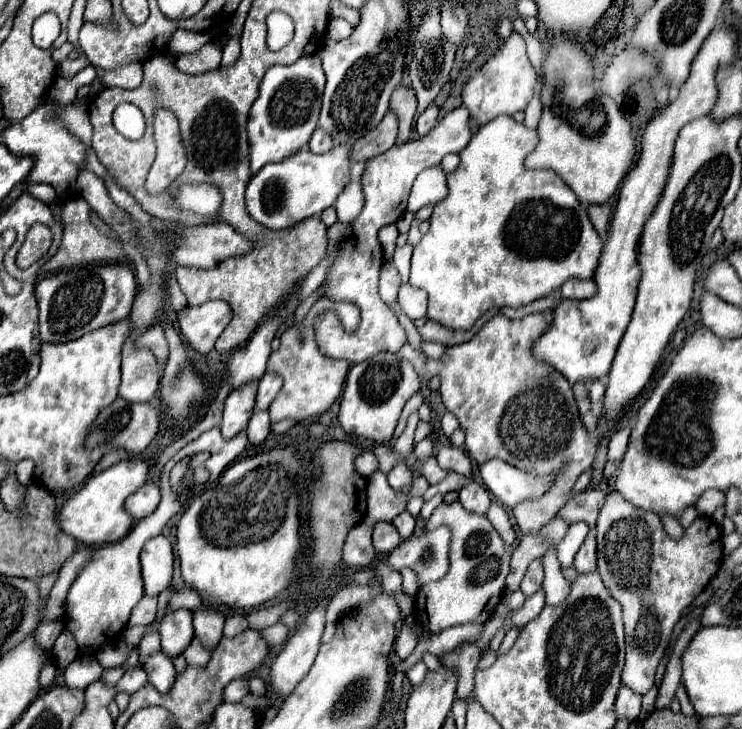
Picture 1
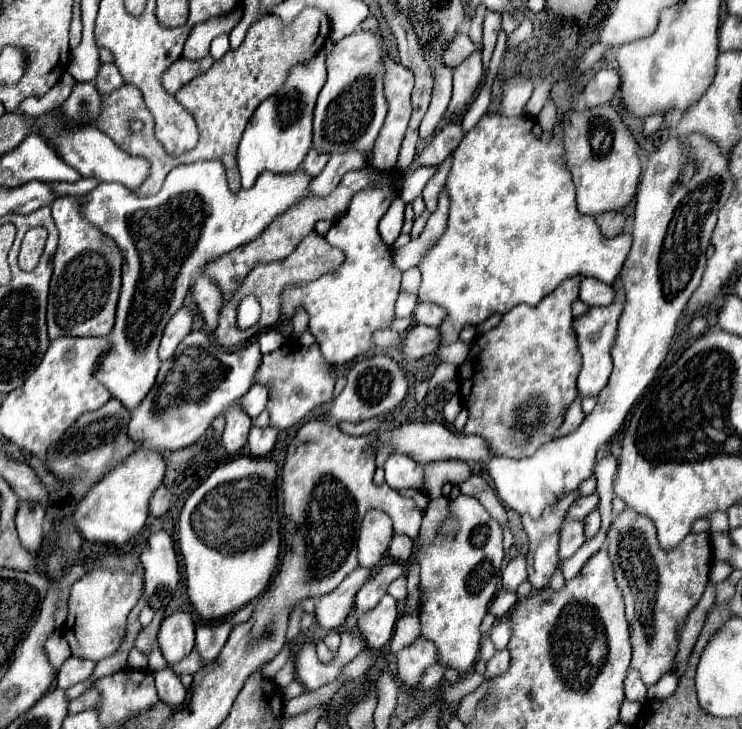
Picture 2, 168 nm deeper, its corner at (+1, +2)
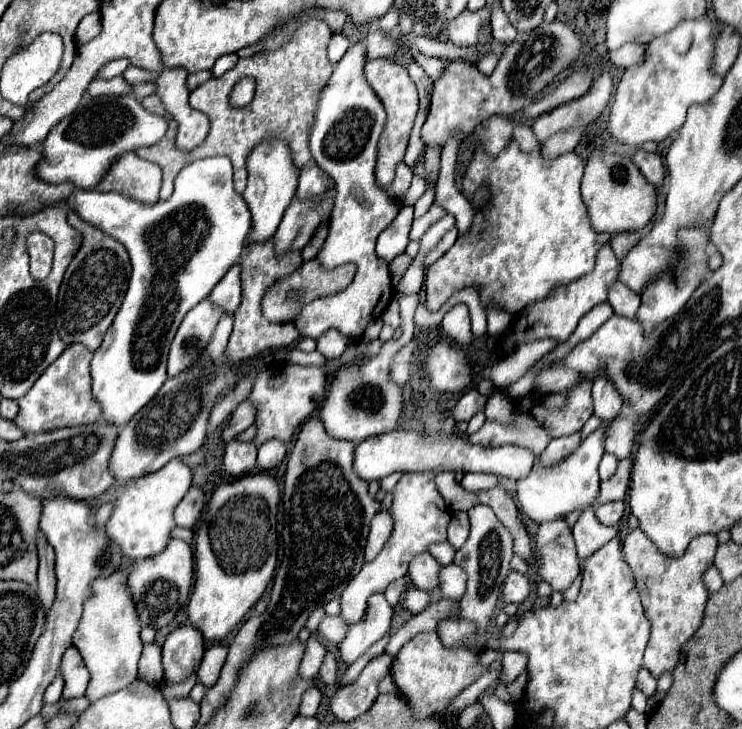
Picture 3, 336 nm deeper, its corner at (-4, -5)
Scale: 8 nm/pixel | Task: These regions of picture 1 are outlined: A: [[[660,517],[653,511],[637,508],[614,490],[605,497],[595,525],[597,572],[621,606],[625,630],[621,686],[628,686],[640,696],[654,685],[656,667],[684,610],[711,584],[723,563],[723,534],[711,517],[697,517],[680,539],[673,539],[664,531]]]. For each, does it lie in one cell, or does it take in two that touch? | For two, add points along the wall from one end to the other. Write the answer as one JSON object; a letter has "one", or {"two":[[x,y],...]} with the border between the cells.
{"A":"one"}

